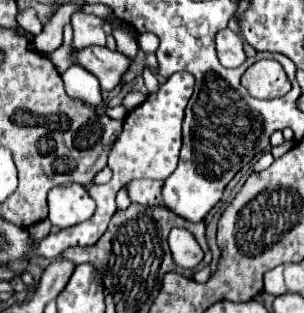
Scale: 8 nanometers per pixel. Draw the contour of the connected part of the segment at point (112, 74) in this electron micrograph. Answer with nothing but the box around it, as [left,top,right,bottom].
[77,47,131,91]

